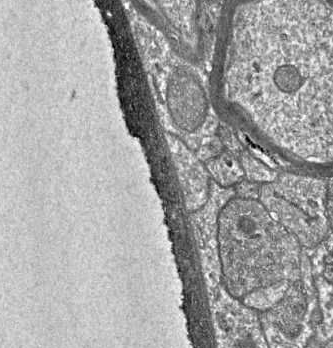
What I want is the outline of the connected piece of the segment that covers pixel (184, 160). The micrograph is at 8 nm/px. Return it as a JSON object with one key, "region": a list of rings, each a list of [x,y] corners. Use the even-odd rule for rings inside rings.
{"region":[[[163,132],[171,160],[183,192],[188,212],[200,210],[208,201],[211,176],[205,163],[197,159],[195,151],[190,150],[177,136]]]}

